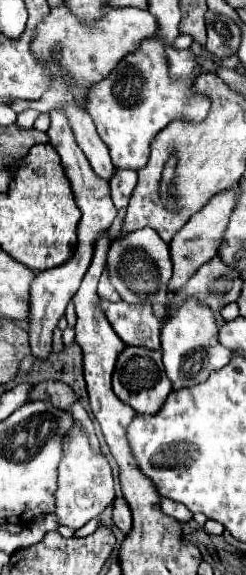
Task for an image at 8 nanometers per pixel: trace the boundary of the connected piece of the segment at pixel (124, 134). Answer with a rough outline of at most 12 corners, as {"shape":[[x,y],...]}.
{"shape":[[153,37],[89,91],[115,169],[143,169],[171,121],[211,99],[171,81]]}

